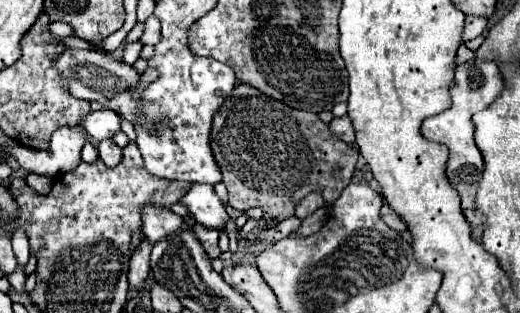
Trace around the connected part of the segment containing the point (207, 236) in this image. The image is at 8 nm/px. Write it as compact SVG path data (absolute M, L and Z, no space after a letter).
M195 224L193 226L193 232L199 238L199 242L203 244L203 248L205 248L205 252L207 252L209 258L217 258L221 254L221 250L217 246L217 238L219 238L219 232L217 230L205 230L203 226Z

